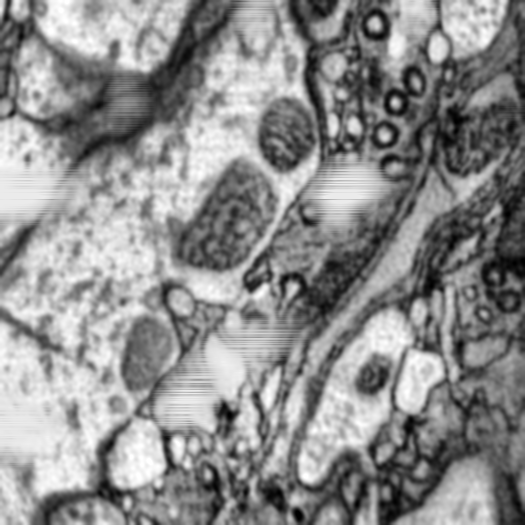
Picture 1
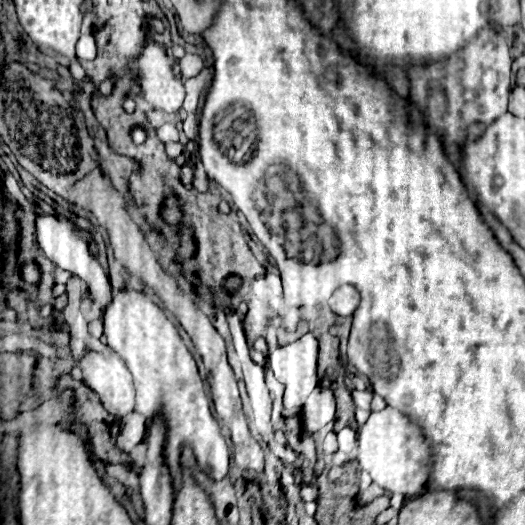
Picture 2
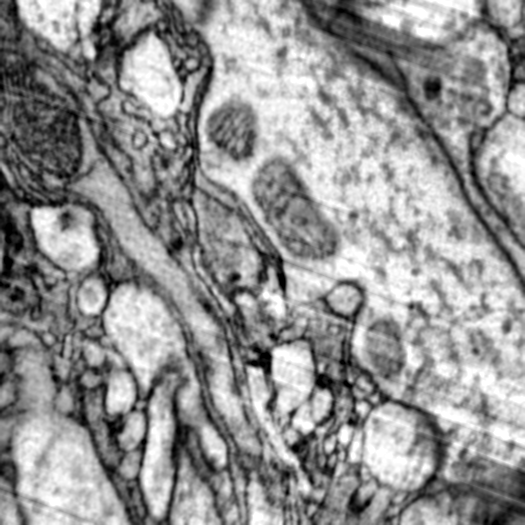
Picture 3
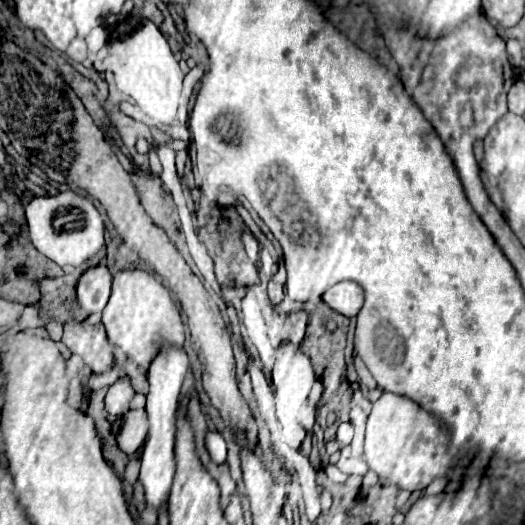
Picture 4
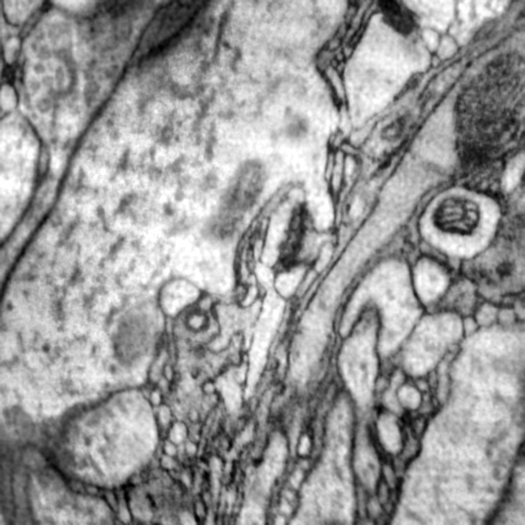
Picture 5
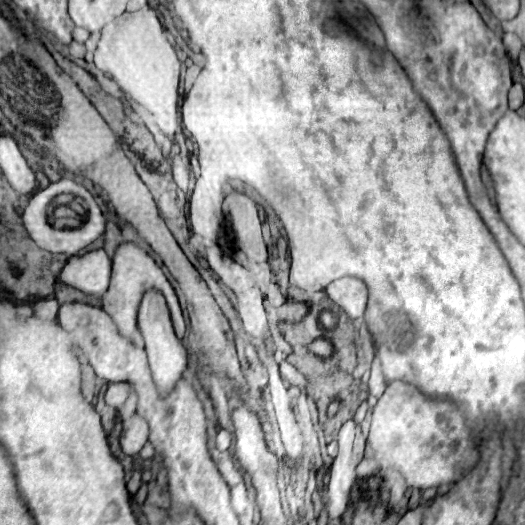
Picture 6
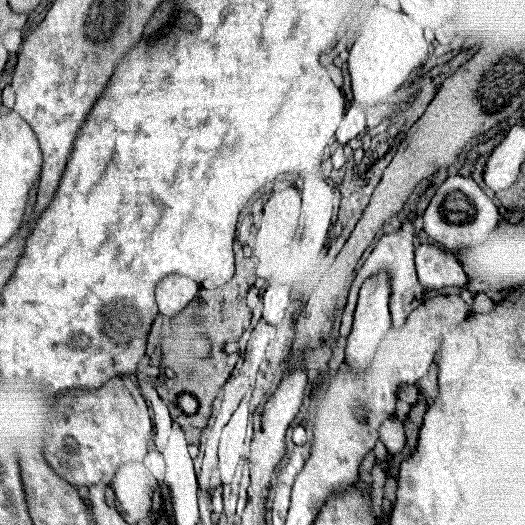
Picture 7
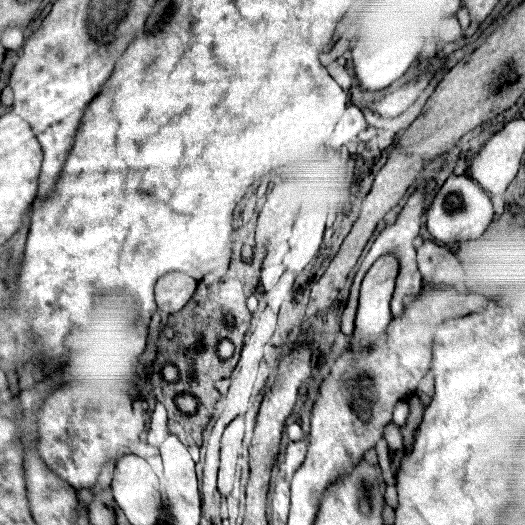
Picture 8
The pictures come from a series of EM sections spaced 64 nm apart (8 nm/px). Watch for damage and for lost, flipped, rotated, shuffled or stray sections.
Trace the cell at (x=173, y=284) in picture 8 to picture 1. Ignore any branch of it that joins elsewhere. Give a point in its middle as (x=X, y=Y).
(x=177, y=300)

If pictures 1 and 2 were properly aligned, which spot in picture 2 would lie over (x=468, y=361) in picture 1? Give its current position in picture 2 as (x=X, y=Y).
(x=56, y=361)

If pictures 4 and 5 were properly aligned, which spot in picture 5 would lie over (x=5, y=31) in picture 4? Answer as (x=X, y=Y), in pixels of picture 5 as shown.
(x=519, y=31)

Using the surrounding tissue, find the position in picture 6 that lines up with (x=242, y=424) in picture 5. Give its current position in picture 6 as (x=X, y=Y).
(x=282, y=424)

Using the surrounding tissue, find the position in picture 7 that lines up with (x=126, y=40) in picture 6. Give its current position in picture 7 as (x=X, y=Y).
(x=398, y=40)

